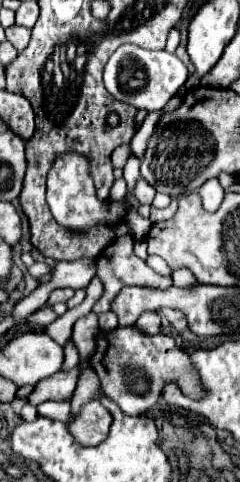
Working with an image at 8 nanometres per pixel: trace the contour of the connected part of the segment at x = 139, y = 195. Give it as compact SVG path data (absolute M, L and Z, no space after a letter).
M142 177L138 179L138 183L136 183L136 187L134 187L134 197L138 199L138 203L152 203L152 199L154 199L154 195L156 195L156 191L152 189L152 185L148 185Z

